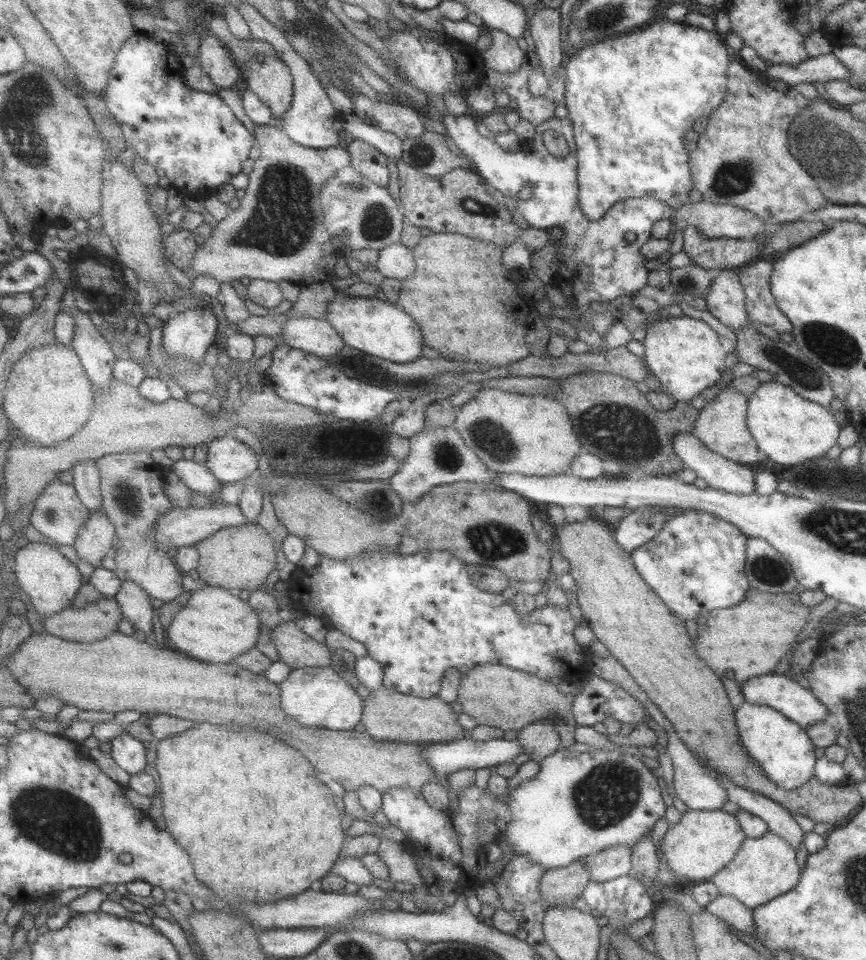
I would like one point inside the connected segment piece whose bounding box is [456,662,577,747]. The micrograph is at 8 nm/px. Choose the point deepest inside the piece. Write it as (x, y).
(493, 695)

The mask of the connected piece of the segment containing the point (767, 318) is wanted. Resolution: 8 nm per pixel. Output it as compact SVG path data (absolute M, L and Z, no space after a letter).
M761 256L736 270L744 292L744 307L749 321L770 326L777 333L790 334L791 323L777 308L769 290L771 271L772 263L765 261Z

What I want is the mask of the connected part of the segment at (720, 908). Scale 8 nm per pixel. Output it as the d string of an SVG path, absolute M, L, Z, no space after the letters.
M718 894L704 906L704 910L715 918L720 918L728 926L740 930L743 934L754 936L752 909L747 908L735 897Z

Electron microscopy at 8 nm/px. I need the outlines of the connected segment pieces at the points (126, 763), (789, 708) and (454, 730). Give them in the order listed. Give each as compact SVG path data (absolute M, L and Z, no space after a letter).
M123 733L116 736L109 753L116 764L130 776L143 772L147 768L148 744L133 738L131 734Z
M770 673L751 677L738 684L738 687L745 702L752 702L777 710L777 712L784 714L785 718L788 718L791 722L796 722L800 727L804 728L805 725L814 722L832 720L826 706L821 704L809 689L805 689L799 683L784 675L777 676Z
M384 685L377 690L372 691L366 699L364 708L364 717L362 724L366 731L374 736L375 739L387 742L393 741L398 743L443 743L452 741L464 736L465 730L457 723L457 713L453 712L448 702L441 700L439 697L419 698L409 694L401 694L397 691L391 691Z

